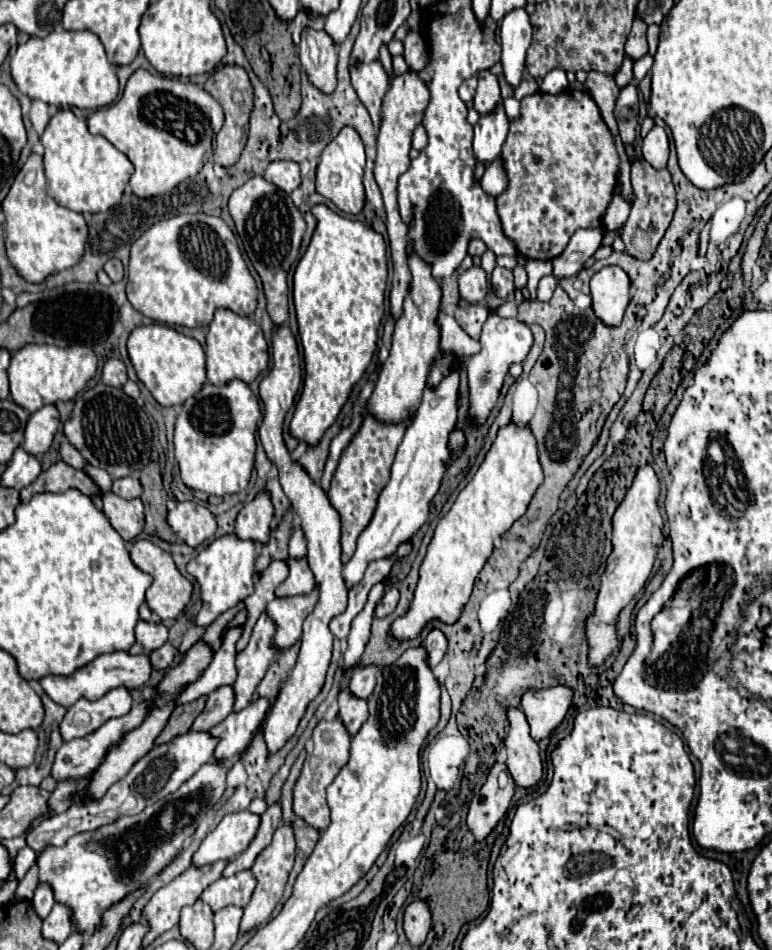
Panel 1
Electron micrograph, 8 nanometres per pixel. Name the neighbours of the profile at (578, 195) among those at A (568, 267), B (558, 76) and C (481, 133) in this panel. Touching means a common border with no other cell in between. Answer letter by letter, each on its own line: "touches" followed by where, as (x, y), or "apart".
A: touches (571, 237)
B: touches (554, 94)
C: touches (505, 138)

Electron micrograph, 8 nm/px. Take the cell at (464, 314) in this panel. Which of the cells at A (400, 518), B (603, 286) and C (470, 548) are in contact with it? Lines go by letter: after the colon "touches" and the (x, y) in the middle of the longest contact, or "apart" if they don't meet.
A: touches (463, 329)
B: apart
C: apart

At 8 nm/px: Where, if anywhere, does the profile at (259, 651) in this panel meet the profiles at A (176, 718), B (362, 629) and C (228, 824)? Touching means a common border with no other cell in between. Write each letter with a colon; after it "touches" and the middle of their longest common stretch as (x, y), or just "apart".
A: apart
B: apart
C: apart

